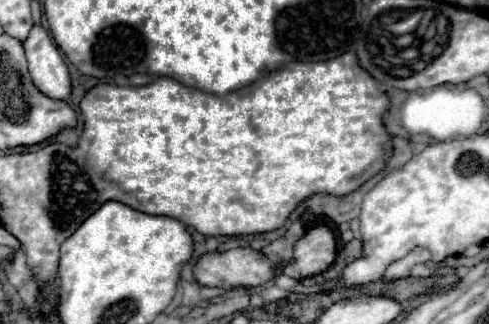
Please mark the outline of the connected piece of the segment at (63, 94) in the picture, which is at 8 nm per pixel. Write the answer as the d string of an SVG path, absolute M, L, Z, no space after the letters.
M42 25L32 27L28 39L24 41L24 51L30 63L32 83L38 87L38 91L50 99L70 103L72 81L68 65Z

